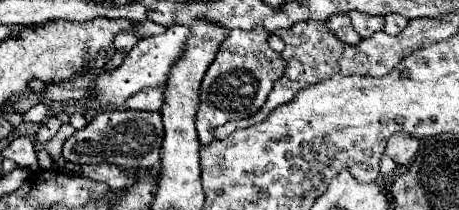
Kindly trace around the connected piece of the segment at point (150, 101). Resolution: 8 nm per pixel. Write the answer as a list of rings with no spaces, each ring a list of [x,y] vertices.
[[[144,89],[126,99],[126,109],[132,111],[160,111],[164,103],[164,89]]]

